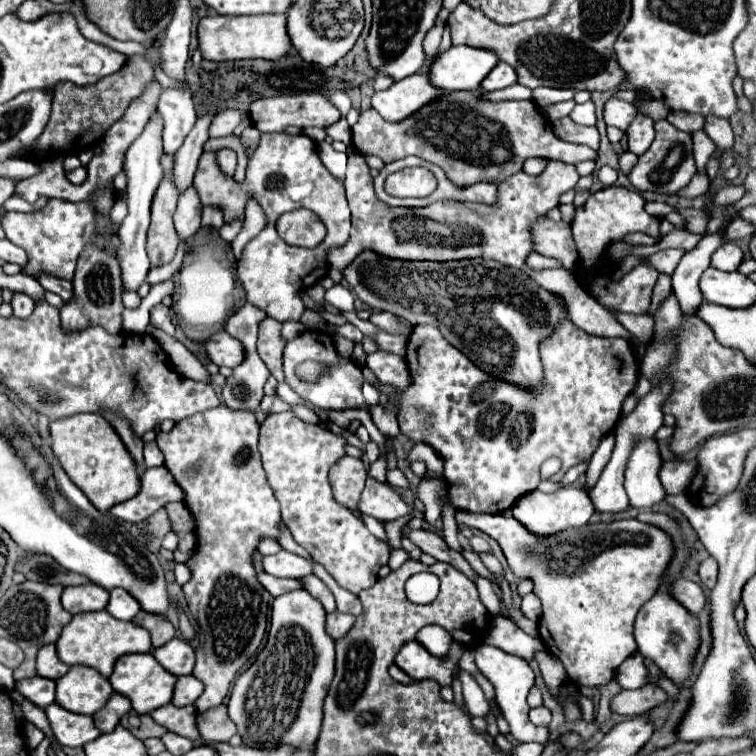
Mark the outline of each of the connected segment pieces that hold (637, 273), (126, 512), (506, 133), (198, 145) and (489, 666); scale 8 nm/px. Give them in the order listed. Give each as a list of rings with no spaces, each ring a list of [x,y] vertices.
[[[605,187],[589,197],[589,201],[577,209],[577,215],[571,223],[577,253],[579,253],[579,277],[581,283],[585,285],[587,293],[597,299],[603,307],[611,311],[621,311],[621,313],[633,313],[633,315],[645,315],[649,313],[651,307],[651,293],[653,285],[657,281],[657,269],[649,265],[647,261],[641,261],[635,265],[629,273],[625,273],[619,281],[613,281],[613,271],[615,265],[605,259],[605,251],[617,243],[623,241],[625,235],[629,233],[645,233],[651,237],[659,237],[659,219],[651,217],[643,209],[645,201],[637,191],[629,191],[625,187]]]
[[[163,465],[145,469],[139,479],[141,479],[139,493],[133,499],[119,503],[111,509],[111,515],[115,515],[117,519],[141,523],[157,509],[161,509],[165,503],[183,501],[183,491]]]
[[[455,91],[443,93],[433,103],[421,107],[401,123],[387,123],[375,109],[361,113],[353,131],[353,147],[361,153],[377,155],[385,163],[407,155],[421,157],[439,165],[457,187],[475,183],[503,183],[509,175],[521,171],[527,157],[557,159],[576,165],[582,161],[597,161],[599,153],[587,145],[561,141],[551,131],[549,121],[533,101],[487,101],[483,93]]]
[[[213,115],[199,117],[195,127],[191,129],[191,133],[187,135],[185,143],[181,145],[181,149],[175,153],[171,179],[173,179],[173,185],[177,187],[179,195],[183,195],[185,187],[189,187],[193,183],[193,175],[197,171],[197,161],[203,153],[203,143],[209,139],[207,129],[209,129],[211,119],[213,119]]]
[[[479,645],[475,651],[475,663],[479,667],[479,671],[491,681],[491,685],[495,687],[495,699],[501,707],[503,717],[507,719],[509,727],[511,727],[511,735],[519,741],[519,743],[529,743],[529,741],[537,741],[537,743],[547,743],[547,727],[535,727],[533,723],[529,723],[528,713],[529,705],[527,696],[534,686],[535,675],[533,669],[519,657],[507,655],[497,647],[491,645]]]

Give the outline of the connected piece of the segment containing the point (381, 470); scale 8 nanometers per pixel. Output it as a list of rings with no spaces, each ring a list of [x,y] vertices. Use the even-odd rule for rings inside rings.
[[[381,455],[381,457],[369,467],[369,475],[375,477],[377,481],[385,481],[385,473],[387,473],[387,455]]]

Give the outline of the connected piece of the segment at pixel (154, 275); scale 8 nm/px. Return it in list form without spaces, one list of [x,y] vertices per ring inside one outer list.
[[[181,243],[181,247],[179,247],[177,253],[175,253],[175,259],[173,259],[171,263],[163,265],[163,267],[155,267],[155,269],[151,269],[149,275],[147,275],[147,281],[149,281],[151,285],[155,285],[155,283],[159,283],[159,281],[171,279],[171,277],[177,273],[177,269],[181,267],[183,257],[185,257],[187,253],[189,253],[189,245],[187,245],[187,243]]]

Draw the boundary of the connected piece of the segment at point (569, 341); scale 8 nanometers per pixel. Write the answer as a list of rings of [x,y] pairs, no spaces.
[[[565,315],[553,333],[539,343],[545,379],[533,389],[513,387],[501,379],[485,375],[461,351],[457,351],[437,327],[417,325],[411,331],[405,361],[409,365],[409,387],[397,389],[383,385],[369,367],[363,367],[363,377],[387,399],[397,399],[397,423],[405,437],[415,443],[433,447],[445,463],[445,481],[449,485],[449,501],[459,511],[469,513],[503,513],[521,495],[537,489],[541,479],[541,463],[549,457],[561,459],[561,469],[551,479],[561,479],[573,465],[591,459],[599,439],[613,431],[621,415],[621,405],[633,393],[637,383],[637,359],[629,339],[593,337],[577,329]]]

